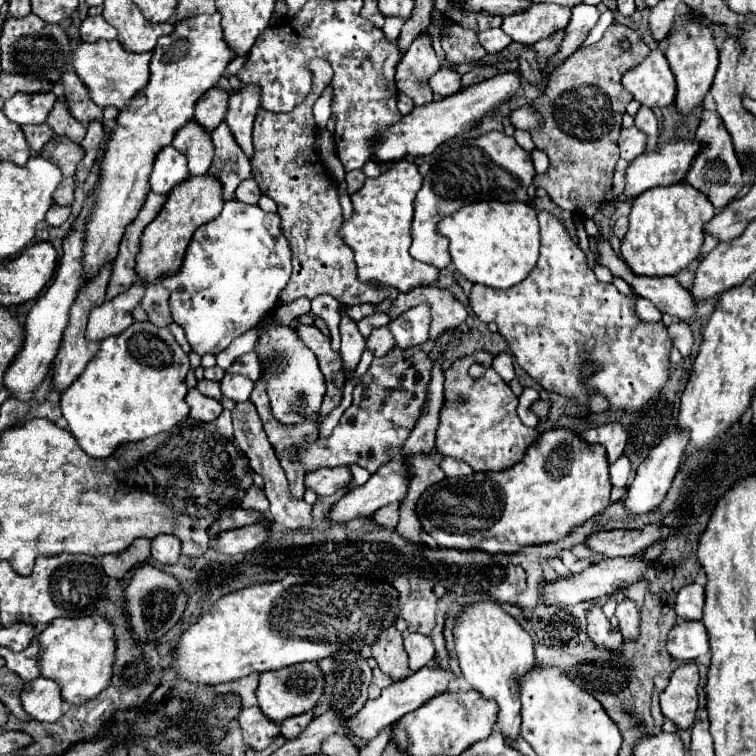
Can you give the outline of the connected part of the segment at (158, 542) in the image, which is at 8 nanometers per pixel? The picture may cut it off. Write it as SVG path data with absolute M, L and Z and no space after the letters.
M158 535L152 539L152 559L162 565L174 565L180 559L180 541L174 535Z

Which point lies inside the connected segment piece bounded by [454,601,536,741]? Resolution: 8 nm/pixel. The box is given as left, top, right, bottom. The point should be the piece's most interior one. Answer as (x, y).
(495, 652)

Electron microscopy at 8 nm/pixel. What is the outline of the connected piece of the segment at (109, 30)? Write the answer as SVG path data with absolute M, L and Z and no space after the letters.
M96 15L96 17L86 17L82 21L82 27L80 27L80 33L82 33L82 39L84 41L100 41L100 39L116 39L118 31L114 25L110 25L106 19L102 19L102 15Z

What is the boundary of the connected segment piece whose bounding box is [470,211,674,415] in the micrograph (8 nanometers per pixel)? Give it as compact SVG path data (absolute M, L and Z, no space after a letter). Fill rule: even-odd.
M540 211L540 259L532 275L510 287L498 291L486 285L474 285L470 293L470 307L476 317L484 323L494 321L500 335L506 339L510 353L516 357L516 363L546 391L558 393L562 397L578 399L578 405L588 411L590 395L602 395L608 401L606 415L612 413L636 413L652 397L660 393L670 375L670 349L674 347L668 329L662 321L646 323L636 313L636 295L622 295L614 283L602 283L596 279L594 271L586 261L586 253L580 249L578 241L570 237L564 223L552 213ZM592 365L594 373L584 377L584 369Z

